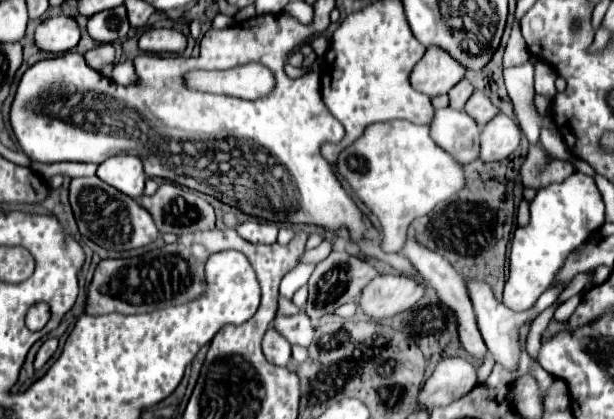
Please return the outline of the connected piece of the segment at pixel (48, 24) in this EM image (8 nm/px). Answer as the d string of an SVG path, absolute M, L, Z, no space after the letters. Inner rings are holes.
M55 16L43 20L35 30L35 42L49 54L63 54L73 50L81 40L81 28L75 18Z

